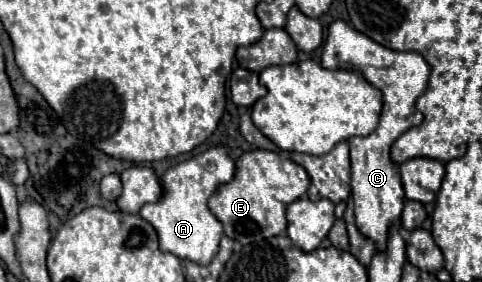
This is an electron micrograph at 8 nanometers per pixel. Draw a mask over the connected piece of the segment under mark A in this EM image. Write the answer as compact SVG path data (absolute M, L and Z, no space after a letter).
M224 145L212 147L188 161L178 163L168 169L162 177L162 197L156 203L146 203L140 209L140 217L144 217L158 233L160 249L174 253L180 259L190 259L200 265L206 265L216 255L222 225L208 209L208 197L216 191L218 185L228 183L234 177L236 165Z

